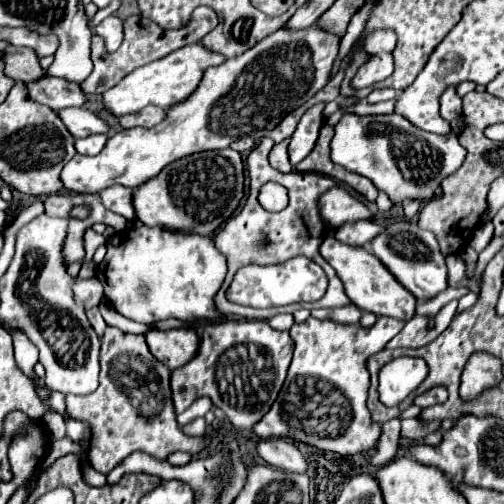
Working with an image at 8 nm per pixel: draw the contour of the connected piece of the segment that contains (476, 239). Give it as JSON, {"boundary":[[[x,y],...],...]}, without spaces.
{"boundary":[[[484,222],[484,224],[480,224],[480,228],[474,230],[474,234],[472,234],[472,238],[470,238],[468,244],[470,244],[476,252],[482,252],[482,250],[488,246],[488,242],[492,240],[492,232],[494,232],[492,222]]]}

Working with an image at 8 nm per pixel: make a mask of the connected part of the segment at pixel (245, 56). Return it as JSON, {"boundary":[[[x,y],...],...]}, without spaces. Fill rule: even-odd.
{"boundary":[[[318,24],[304,28],[304,30],[290,30],[280,28],[274,34],[260,40],[256,46],[248,48],[246,52],[228,58],[220,66],[208,68],[204,74],[204,80],[198,84],[198,88],[182,102],[172,104],[166,110],[166,118],[156,124],[154,128],[128,128],[120,130],[112,138],[108,138],[104,150],[96,156],[82,156],[76,154],[74,160],[70,160],[60,174],[60,180],[68,192],[100,192],[108,186],[122,184],[128,188],[138,188],[144,182],[148,182],[152,176],[158,176],[164,166],[168,166],[174,160],[180,160],[184,156],[206,152],[206,150],[220,150],[228,148],[234,140],[242,136],[252,136],[254,140],[260,140],[264,136],[270,136],[270,132],[282,122],[284,116],[288,116],[292,110],[300,108],[304,102],[308,102],[318,90],[322,90],[332,76],[334,62],[338,58],[338,44],[340,38],[332,32],[326,32]]]}

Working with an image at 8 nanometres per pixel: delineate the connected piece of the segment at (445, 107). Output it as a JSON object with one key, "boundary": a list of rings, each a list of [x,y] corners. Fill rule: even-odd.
{"boundary":[[[450,86],[440,96],[440,116],[448,122],[462,114],[462,98],[456,92],[456,86]]]}

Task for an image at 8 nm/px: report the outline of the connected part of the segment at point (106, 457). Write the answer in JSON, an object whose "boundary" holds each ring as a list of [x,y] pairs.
{"boundary":[[[108,326],[100,350],[100,386],[87,396],[66,394],[66,408],[72,416],[90,424],[94,438],[88,462],[102,474],[108,474],[136,450],[166,458],[176,450],[198,454],[208,444],[206,436],[188,436],[178,428],[170,398],[170,370],[152,356],[144,334],[126,334]]]}

